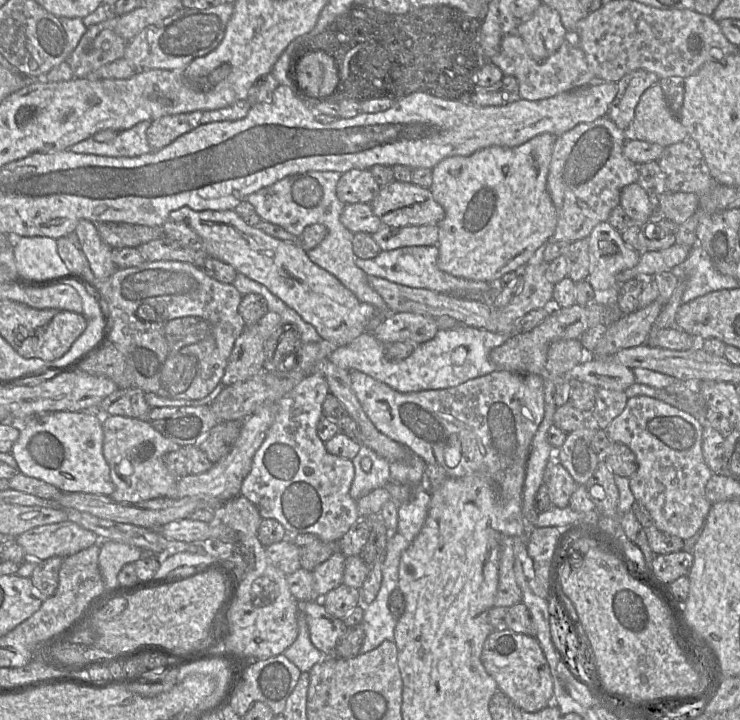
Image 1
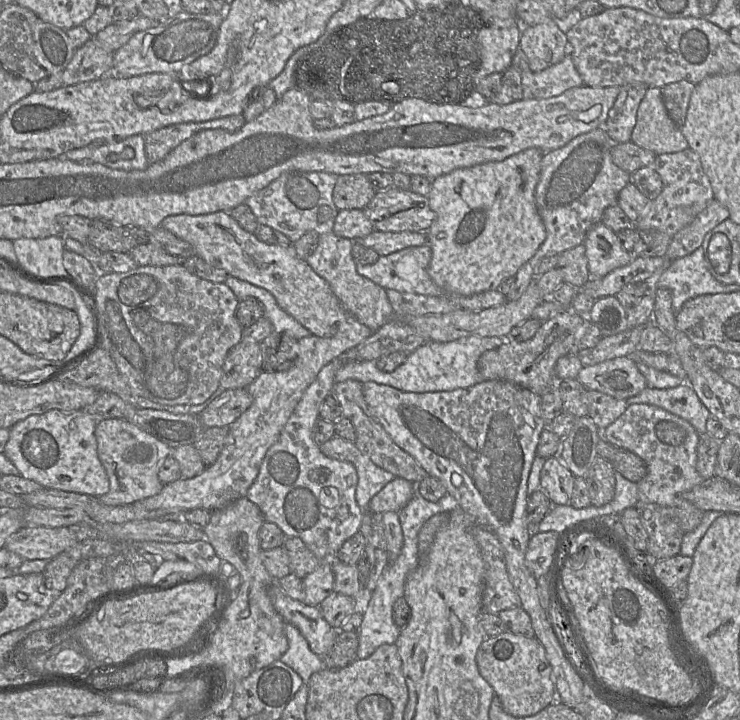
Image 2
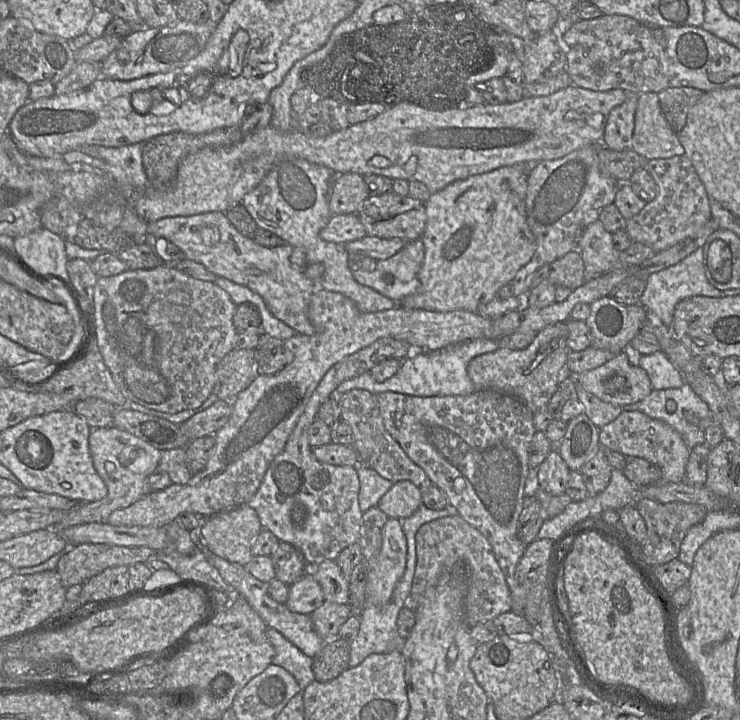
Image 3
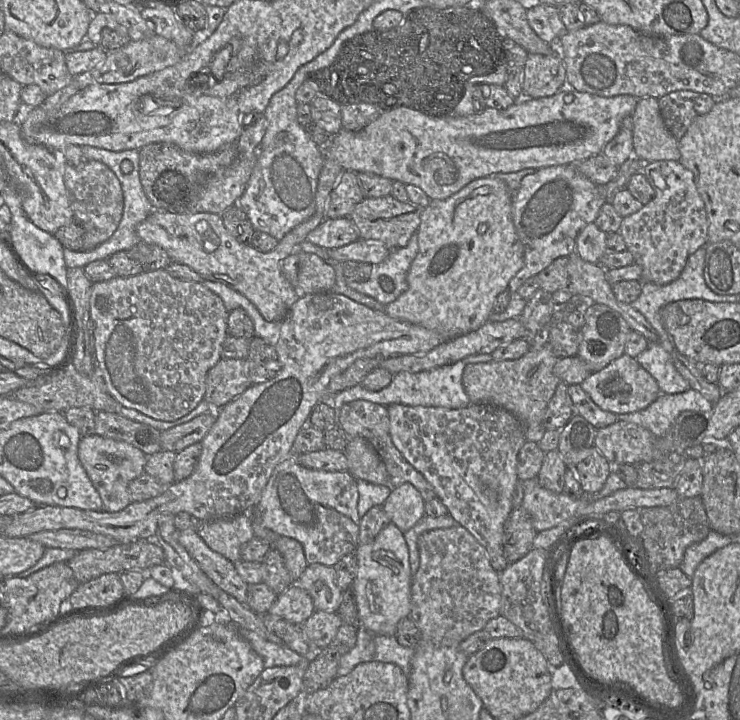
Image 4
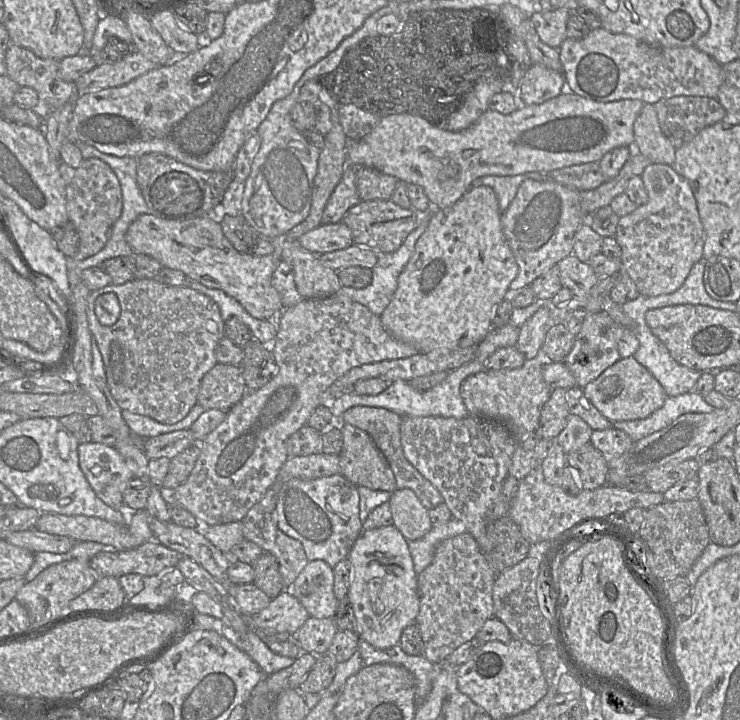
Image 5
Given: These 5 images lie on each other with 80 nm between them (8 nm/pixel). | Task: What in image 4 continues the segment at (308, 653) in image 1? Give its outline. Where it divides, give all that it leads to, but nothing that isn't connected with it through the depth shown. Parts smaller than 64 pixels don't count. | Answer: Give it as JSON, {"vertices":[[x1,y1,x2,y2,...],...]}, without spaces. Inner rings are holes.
{"vertices":[[234,627,239,635,263,659,265,668,294,666,304,659,302,655,290,649,283,642,269,641,252,630]]}

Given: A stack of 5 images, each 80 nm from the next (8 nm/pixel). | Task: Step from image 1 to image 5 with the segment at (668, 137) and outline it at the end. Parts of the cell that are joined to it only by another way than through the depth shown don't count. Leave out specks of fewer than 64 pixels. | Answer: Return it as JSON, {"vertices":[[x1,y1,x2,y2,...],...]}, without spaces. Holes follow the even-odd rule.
{"vertices":[[644,103,634,126,634,151,649,158,653,163,671,165,676,148,663,133,653,104]]}

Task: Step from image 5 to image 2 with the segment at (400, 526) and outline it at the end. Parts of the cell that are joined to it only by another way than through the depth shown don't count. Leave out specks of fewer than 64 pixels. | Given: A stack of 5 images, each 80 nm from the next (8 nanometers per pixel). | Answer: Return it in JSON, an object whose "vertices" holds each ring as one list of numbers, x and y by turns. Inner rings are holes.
{"vertices":[[394,478,371,498,365,511,398,513,412,499,416,489,414,484,403,478]]}

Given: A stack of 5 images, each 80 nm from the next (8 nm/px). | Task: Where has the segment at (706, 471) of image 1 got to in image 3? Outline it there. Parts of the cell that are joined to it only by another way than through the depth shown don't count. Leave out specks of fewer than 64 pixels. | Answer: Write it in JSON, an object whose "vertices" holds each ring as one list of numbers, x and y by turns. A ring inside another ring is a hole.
{"vertices":[[623,411,614,421,600,429,599,441,602,448,656,464,661,469,663,482,679,483,685,480,690,449,682,436,663,421,650,418,640,411]]}

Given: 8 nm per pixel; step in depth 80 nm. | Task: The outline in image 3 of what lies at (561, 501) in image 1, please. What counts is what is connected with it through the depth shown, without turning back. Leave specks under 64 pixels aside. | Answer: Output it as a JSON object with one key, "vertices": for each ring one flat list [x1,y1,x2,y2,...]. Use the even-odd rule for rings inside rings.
{"vertices":[[552,450,537,468,537,480,541,489,554,496,564,495,570,469,561,458,559,450]]}

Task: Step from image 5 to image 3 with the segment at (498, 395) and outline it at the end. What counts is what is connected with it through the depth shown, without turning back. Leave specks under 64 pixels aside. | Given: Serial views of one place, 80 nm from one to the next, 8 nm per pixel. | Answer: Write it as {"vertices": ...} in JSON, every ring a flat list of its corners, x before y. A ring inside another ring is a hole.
{"vertices":[[558,322,540,331,533,342,523,350,499,348,474,358,468,365,468,375,475,390,492,390,518,398,534,413,549,404,561,381,570,378,567,366,570,350,567,345,566,322]]}

